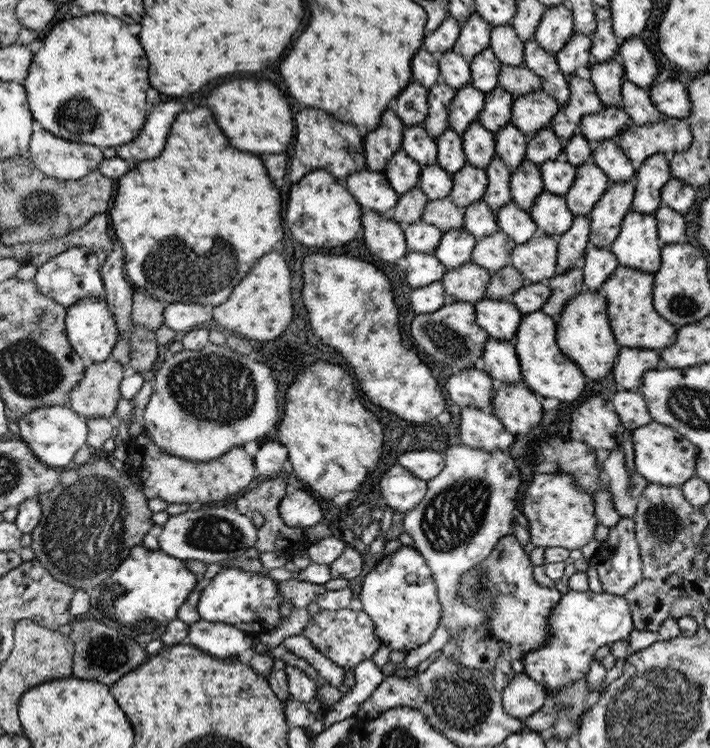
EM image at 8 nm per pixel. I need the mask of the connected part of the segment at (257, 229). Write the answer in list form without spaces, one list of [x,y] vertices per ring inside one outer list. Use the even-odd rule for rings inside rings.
[[[193,108],[191,112],[181,112],[175,118],[175,122],[171,124],[171,130],[169,130],[169,136],[167,136],[163,152],[155,160],[138,162],[117,180],[112,203],[107,213],[109,227],[112,228],[113,234],[117,237],[117,241],[121,243],[123,250],[122,262],[125,278],[133,285],[134,289],[150,293],[153,298],[165,304],[211,304],[213,307],[221,304],[231,294],[231,290],[237,286],[237,282],[241,280],[241,276],[263,254],[269,254],[273,250],[273,246],[277,242],[281,242],[281,238],[283,238],[283,228],[281,228],[281,196],[279,196],[279,190],[273,186],[271,178],[267,176],[265,166],[261,164],[261,160],[255,154],[239,152],[233,146],[229,146],[227,138],[221,134],[221,130],[217,128],[217,124],[215,124],[215,120],[213,120],[213,116],[211,116],[211,112],[207,108]]]

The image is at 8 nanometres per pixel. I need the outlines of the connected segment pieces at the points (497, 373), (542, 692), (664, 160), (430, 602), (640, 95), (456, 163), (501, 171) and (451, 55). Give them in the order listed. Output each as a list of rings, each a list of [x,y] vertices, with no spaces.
[[[488,336],[480,360],[480,367],[495,383],[517,384],[521,381],[519,361],[517,361],[513,342]]]
[[[523,673],[514,674],[500,695],[503,711],[520,721],[539,710],[548,699],[548,692],[543,685]]]
[[[655,154],[643,160],[634,175],[634,194],[630,210],[641,214],[653,214],[661,205],[660,193],[670,180],[668,156]]]
[[[409,545],[384,555],[375,568],[365,575],[357,597],[361,601],[362,611],[373,620],[374,634],[393,651],[407,653],[425,644],[440,622],[442,607],[431,571],[419,552]]]
[[[629,80],[621,82],[621,108],[629,116],[631,123],[636,126],[644,126],[650,123],[659,123],[664,120],[649,101],[647,89],[641,88]]]
[[[447,128],[442,134],[435,138],[437,156],[435,161],[444,172],[453,175],[468,164],[463,153],[462,141],[457,134]]]
[[[497,156],[491,158],[491,162],[487,164],[484,172],[488,184],[482,194],[482,201],[490,208],[491,212],[495,213],[503,204],[512,202],[509,192],[510,172]]]
[[[456,49],[447,50],[437,57],[440,80],[449,88],[456,91],[470,82],[469,62]]]

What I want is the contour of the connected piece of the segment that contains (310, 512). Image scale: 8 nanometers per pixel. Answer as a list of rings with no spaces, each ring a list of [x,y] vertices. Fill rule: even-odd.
[[[296,490],[281,498],[277,511],[285,525],[302,530],[323,521],[323,512],[317,500],[313,494],[307,494],[307,490]]]

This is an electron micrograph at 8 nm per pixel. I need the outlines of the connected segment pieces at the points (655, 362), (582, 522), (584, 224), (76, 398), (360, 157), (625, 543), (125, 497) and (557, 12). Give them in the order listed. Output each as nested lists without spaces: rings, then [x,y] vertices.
[[[621,346],[615,364],[611,368],[613,382],[622,390],[639,390],[641,374],[645,370],[653,370],[662,366],[658,350],[625,348]]]
[[[534,473],[521,493],[518,511],[528,520],[529,542],[535,547],[561,547],[570,551],[580,549],[593,540],[598,524],[593,497],[587,489],[575,483],[571,473]]]
[[[573,216],[571,226],[555,238],[557,242],[556,262],[554,274],[565,274],[575,264],[581,262],[589,248],[589,218],[587,216]]]
[[[111,357],[103,362],[86,362],[83,380],[71,390],[67,408],[85,419],[113,416],[121,398],[119,382],[127,371],[128,368]]]
[[[305,108],[295,114],[294,136],[295,144],[287,172],[290,184],[299,183],[303,176],[317,170],[323,170],[341,182],[350,175],[366,170],[363,131],[359,128],[333,120],[325,112]]]
[[[620,517],[619,521],[609,529],[607,538],[602,544],[602,552],[594,563],[598,580],[603,593],[623,597],[633,585],[641,580],[641,559],[638,552],[637,540],[634,537],[634,522],[632,518]]]
[[[89,460],[68,467],[62,470],[57,480],[59,482],[49,492],[39,493],[36,497],[41,516],[30,532],[29,548],[53,579],[71,585],[76,590],[90,590],[105,580],[119,566],[119,562],[129,556],[133,546],[142,544],[141,540],[147,532],[152,532],[153,523],[149,521],[152,512],[147,508],[148,499],[143,495],[140,484],[135,485],[122,469],[117,471],[106,462]]]
[[[559,4],[559,6],[545,8],[535,28],[533,39],[545,52],[555,55],[555,52],[563,48],[563,44],[571,38],[573,33],[572,12],[566,4]]]

